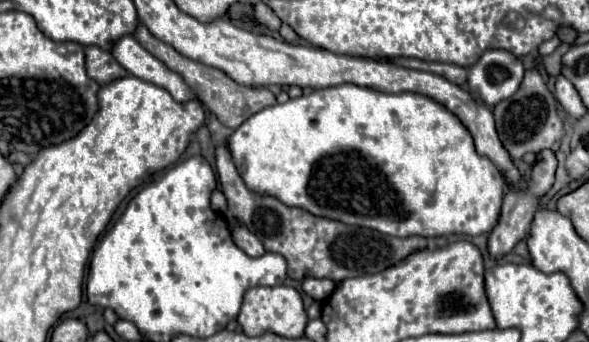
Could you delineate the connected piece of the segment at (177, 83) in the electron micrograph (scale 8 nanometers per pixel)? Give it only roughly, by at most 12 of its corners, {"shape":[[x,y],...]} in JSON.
{"shape":[[131,35],[111,45],[131,75],[167,89],[175,101],[195,97],[177,73]]}

